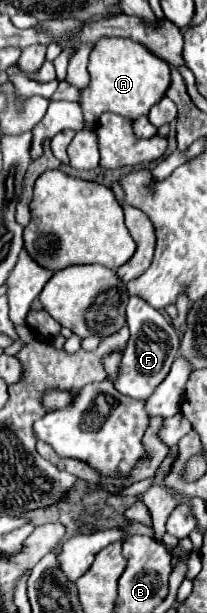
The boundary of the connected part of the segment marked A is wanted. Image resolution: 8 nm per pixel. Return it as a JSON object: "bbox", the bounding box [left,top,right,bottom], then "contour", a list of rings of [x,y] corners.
{"bbox":[81,38,171,124],"contour":[[[101,38],[91,52],[89,74],[91,84],[83,90],[81,108],[85,120],[91,124],[95,124],[103,112],[113,112],[129,120],[147,116],[151,106],[165,96],[171,84],[171,66],[143,48],[143,44],[125,38]]]}

